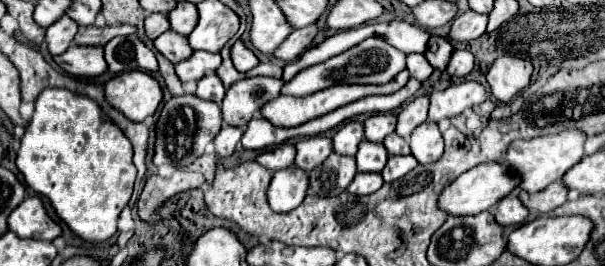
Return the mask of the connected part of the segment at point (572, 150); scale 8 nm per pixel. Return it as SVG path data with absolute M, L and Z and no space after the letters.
M566 129L558 135L546 135L546 137L536 137L536 139L516 139L510 143L506 151L506 165L510 171L520 177L520 189L528 193L538 193L544 187L548 187L554 181L560 181L564 173L574 167L582 157L584 157L584 141L586 135L576 129Z

